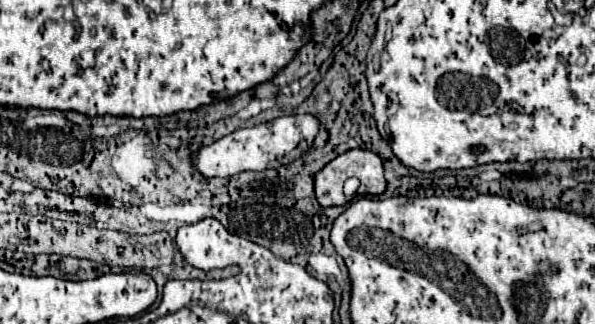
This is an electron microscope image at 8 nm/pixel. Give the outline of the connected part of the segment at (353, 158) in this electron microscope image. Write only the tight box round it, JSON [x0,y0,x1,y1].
[313,150,387,206]

